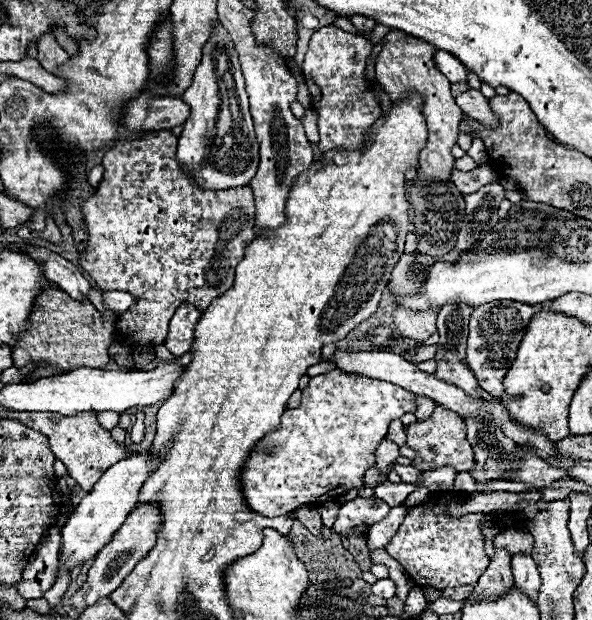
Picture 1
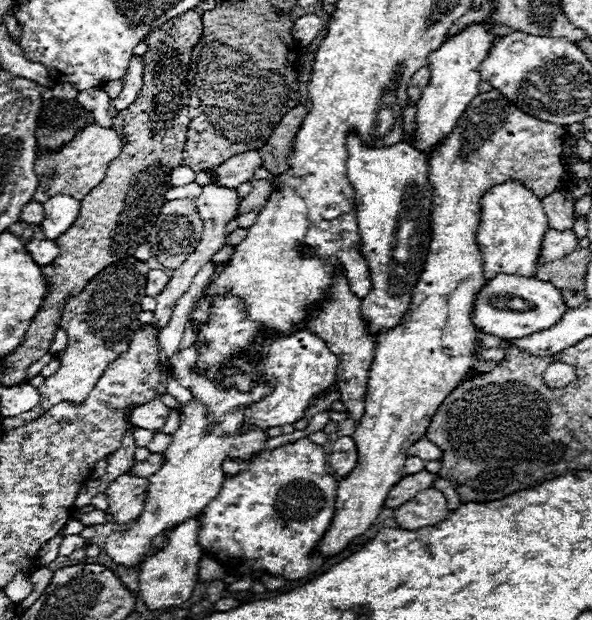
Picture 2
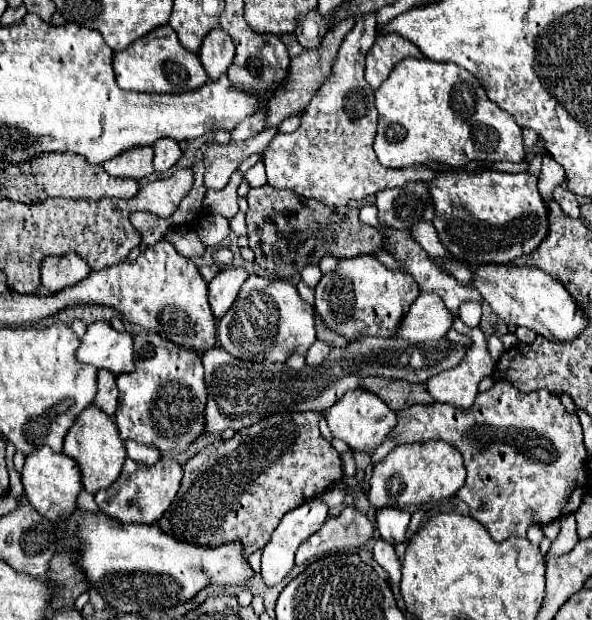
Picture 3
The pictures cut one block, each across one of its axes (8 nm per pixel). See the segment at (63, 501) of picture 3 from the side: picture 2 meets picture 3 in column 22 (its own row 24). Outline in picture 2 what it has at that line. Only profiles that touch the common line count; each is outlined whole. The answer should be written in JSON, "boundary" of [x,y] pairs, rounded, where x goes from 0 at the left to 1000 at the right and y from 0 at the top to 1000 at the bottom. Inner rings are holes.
{"boundary":[[[814,32],[814,35],[791,39],[780,52],[747,68],[747,74],[736,84],[730,84],[723,97],[726,132],[716,142],[709,168],[706,168],[706,181],[703,181],[706,206],[703,206],[703,226],[699,226],[699,232],[706,239],[716,239],[723,252],[730,239],[750,219],[757,219],[757,213],[770,203],[770,194],[780,187],[784,174],[801,161],[801,155],[807,155],[807,135],[814,129],[807,110],[818,90],[824,90],[834,65],[838,65],[834,52],[821,48],[821,39]]]}

